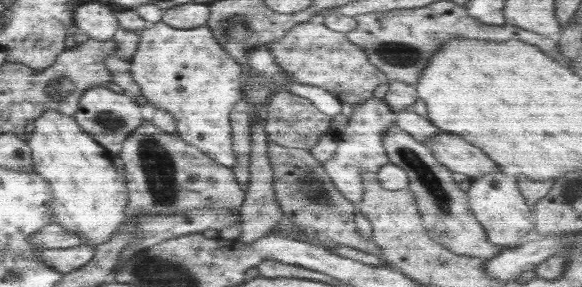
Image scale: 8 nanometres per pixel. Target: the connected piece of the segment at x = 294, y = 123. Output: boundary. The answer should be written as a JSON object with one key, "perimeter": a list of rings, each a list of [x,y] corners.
{"perimeter":[[[279,91],[273,95],[268,105],[266,121],[263,126],[271,143],[291,147],[301,146],[308,150],[317,143],[322,134],[331,132],[331,120],[332,117],[315,107],[311,100],[289,92]]]}

